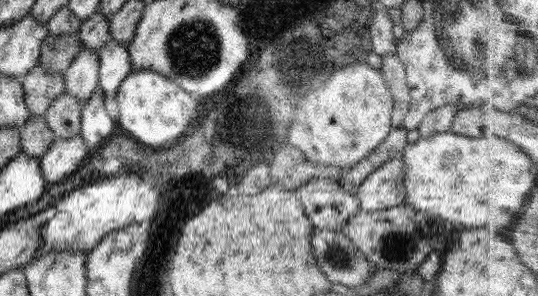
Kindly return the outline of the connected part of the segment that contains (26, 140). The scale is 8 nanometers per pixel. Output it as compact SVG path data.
M34 115L27 120L21 133L21 151L27 155L41 158L55 141L55 133L47 125L44 117Z

